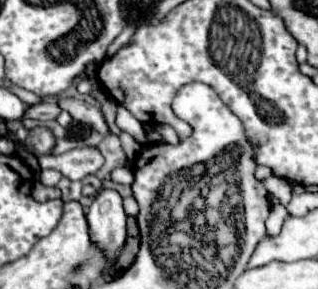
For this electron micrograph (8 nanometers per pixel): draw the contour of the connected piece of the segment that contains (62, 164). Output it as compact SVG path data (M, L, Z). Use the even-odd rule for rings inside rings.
M73 149L57 157L39 157L38 162L41 169L57 169L67 179L77 181L91 173L97 173L97 169L103 165L103 155L97 149Z

